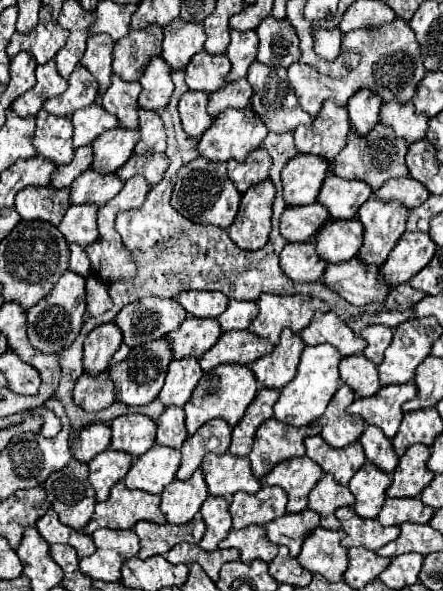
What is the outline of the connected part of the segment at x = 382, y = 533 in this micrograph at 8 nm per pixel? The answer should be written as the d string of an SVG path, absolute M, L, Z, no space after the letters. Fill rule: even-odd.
M352 506L338 508L336 518L342 522L342 530L346 532L342 540L344 548L364 546L368 550L378 550L400 536L398 526L382 526L378 520L364 520L354 512Z

